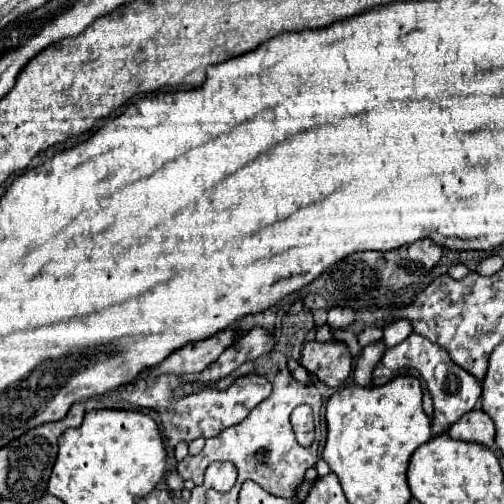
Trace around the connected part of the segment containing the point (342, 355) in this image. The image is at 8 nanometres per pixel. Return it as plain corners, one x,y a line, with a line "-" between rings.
310,340
302,348
300,364
330,388
338,388
352,370
352,354
342,342

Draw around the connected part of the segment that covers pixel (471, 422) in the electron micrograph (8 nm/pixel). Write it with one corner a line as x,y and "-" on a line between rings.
470,410
470,414
464,414
448,430
448,436
464,442
494,446
494,422
484,410

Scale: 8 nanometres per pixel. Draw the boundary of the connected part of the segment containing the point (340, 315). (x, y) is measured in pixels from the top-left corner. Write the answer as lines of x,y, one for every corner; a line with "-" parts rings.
336,306
328,312
328,324
332,328
348,328
352,322
356,322
356,314
348,306

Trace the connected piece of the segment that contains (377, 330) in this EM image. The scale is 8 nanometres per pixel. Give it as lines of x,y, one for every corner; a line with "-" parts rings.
366,326
358,334
358,342
360,342
362,348
368,346
368,344
372,344
372,342
376,342
376,340
382,340
382,328
380,326

